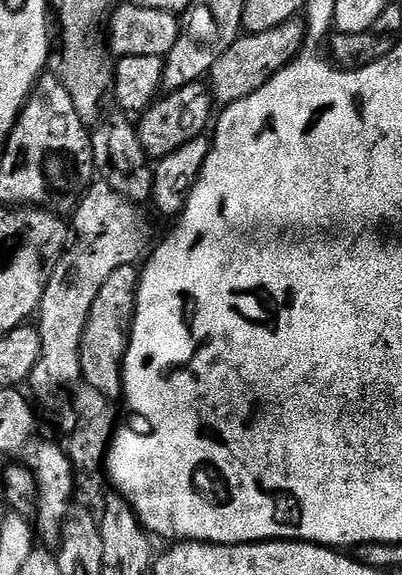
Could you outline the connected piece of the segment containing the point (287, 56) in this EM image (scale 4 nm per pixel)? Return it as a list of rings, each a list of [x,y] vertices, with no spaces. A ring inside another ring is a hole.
[[[302,17],[284,21],[284,25],[276,25],[276,29],[267,29],[259,35],[239,35],[238,40],[218,58],[210,70],[208,86],[215,104],[235,103],[256,93],[256,89],[263,87],[276,73],[293,63],[306,46],[306,20]]]

